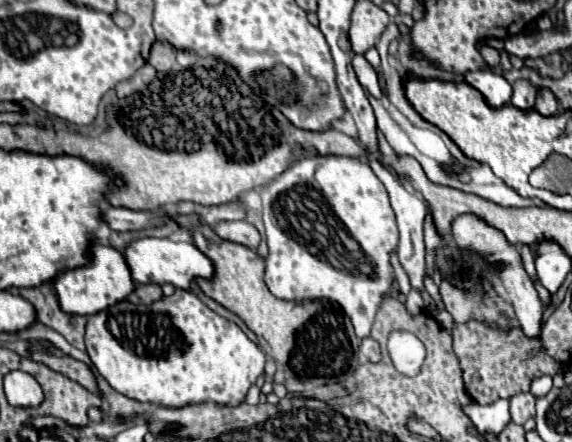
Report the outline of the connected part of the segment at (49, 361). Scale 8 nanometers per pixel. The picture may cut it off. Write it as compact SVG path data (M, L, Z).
M40 343L40 345L34 345L32 347L32 357L38 357L36 361L44 363L44 365L52 365L52 371L60 371L64 373L66 377L70 377L72 381L80 383L82 387L86 387L88 391L96 391L98 393L98 387L96 387L96 381L94 381L94 375L90 371L88 365L72 359L72 357L50 357L50 355L44 355L42 353L42 347L48 347L46 343Z

